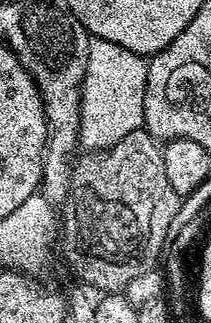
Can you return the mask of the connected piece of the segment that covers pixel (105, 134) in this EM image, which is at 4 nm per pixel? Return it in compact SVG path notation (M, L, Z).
M105 38L91 39L81 94L80 149L112 148L125 138L125 134L143 127L148 63L148 57L125 50L125 46L117 46L117 42L105 42Z

